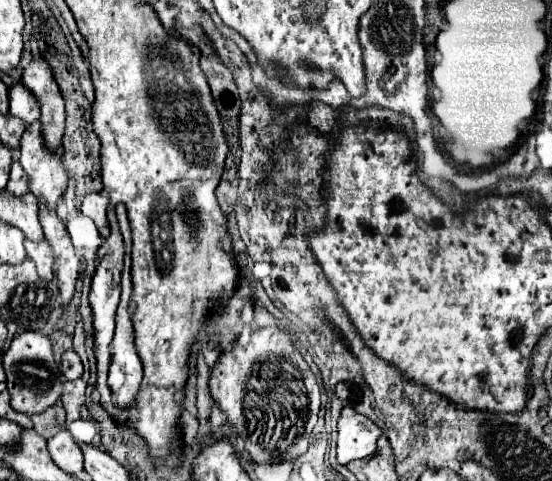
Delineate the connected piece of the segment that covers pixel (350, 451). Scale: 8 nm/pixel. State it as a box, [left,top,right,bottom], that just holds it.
[338,406,382,464]

